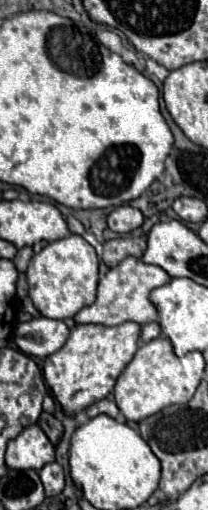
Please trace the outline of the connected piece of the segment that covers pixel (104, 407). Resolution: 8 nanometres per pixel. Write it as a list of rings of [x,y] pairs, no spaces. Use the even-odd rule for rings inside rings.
[[[102,399],[102,401],[96,401],[94,405],[90,405],[90,407],[86,409],[86,415],[88,415],[88,417],[96,417],[96,415],[100,415],[100,413],[104,413],[104,415],[108,415],[108,417],[116,417],[116,415],[118,415],[118,407],[116,407],[116,403],[110,401],[110,399]]]

